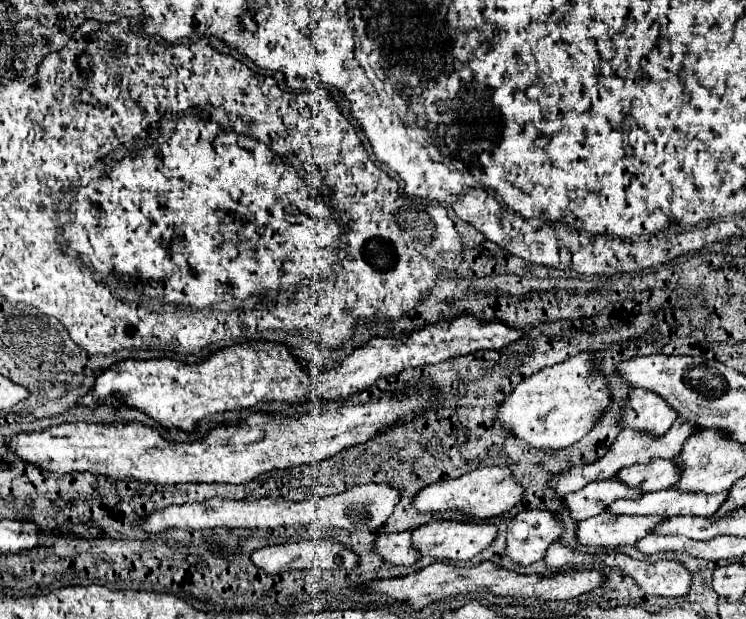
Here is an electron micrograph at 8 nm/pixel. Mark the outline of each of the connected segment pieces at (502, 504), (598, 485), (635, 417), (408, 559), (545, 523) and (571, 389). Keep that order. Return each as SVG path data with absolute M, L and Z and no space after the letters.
M482 467L476 471L470 471L458 479L446 479L432 483L424 489L420 489L414 499L412 507L418 513L446 513L446 511L458 511L464 517L474 517L476 521L484 521L496 515L502 515L510 511L522 497L522 487L514 481L512 473L502 467Z
M608 479L608 481L596 481L592 485L586 485L576 493L568 493L564 505L574 521L582 521L602 513L606 505L622 497L640 497L640 493L636 493L636 489L628 489L626 485L620 485L620 481L616 479Z
M630 389L620 409L618 425L656 439L662 437L674 421L676 413L672 413L672 409L668 409L668 405L664 405L656 393L648 393L646 389Z
M410 531L404 533L382 533L374 541L374 551L388 563L400 565L400 567L410 567L416 563L420 557L412 553L412 539Z
M524 509L508 525L504 555L518 565L532 565L540 561L550 543L562 533L562 523L540 509Z
M582 353L580 357L570 357L564 363L538 371L504 397L494 421L536 449L564 449L580 441L610 403L606 381L594 369L596 365L596 357Z

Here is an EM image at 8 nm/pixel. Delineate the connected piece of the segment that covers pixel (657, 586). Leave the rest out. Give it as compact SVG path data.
M620 553L620 571L628 575L646 595L680 597L688 593L690 573L678 561L644 563Z

